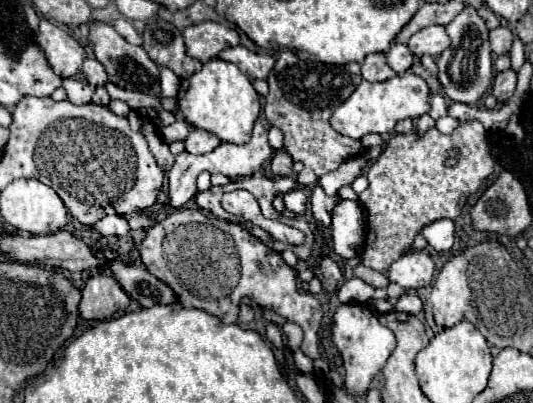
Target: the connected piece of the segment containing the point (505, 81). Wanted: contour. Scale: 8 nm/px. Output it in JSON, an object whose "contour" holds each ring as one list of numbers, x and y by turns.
{"contour":[[513,68,497,72,495,80,493,80,493,94,499,102,505,102,513,90,515,90,515,82,517,82,517,72]]}

